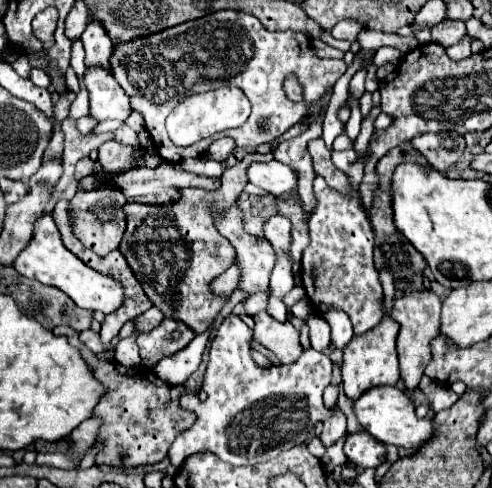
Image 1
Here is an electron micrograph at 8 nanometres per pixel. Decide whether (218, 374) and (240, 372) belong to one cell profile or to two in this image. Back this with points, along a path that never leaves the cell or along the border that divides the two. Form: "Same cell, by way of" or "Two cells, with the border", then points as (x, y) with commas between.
Same cell, by way of (229, 376)

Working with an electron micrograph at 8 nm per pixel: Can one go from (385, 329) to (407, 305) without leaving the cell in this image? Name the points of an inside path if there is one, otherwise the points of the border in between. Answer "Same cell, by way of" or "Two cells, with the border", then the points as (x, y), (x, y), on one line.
Two cells, with the border (395, 299), (392, 311), (390, 312), (390, 316), (400, 325), (400, 329), (396, 340), (400, 379)

